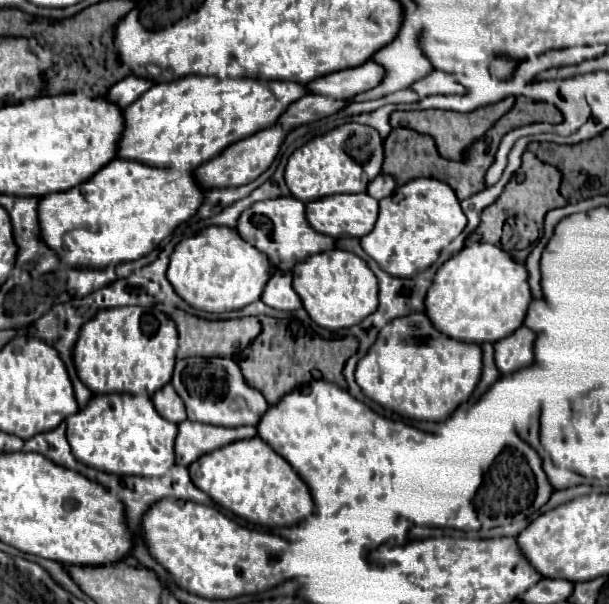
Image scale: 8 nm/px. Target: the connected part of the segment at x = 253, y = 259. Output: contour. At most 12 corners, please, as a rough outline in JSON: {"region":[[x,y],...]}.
{"region":[[234,228],[170,256],[176,294],[204,312],[260,300],[274,268]]}

